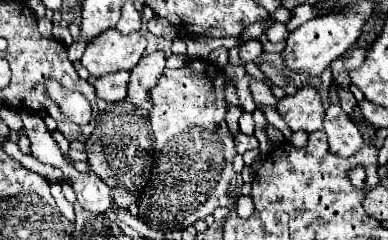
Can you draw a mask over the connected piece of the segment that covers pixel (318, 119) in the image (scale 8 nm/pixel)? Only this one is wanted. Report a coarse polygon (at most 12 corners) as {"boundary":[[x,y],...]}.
{"boundary":[[300,87],[276,111],[292,131],[322,129],[318,89]]}

